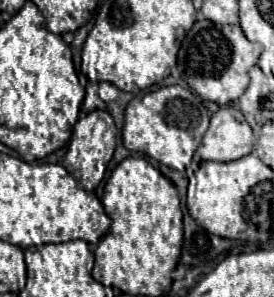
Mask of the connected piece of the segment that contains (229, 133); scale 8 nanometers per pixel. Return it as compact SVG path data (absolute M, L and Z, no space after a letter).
M226 105L212 115L198 153L208 161L234 161L246 157L252 149L254 135L250 125L240 117L236 107Z

